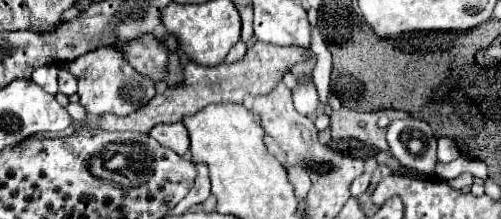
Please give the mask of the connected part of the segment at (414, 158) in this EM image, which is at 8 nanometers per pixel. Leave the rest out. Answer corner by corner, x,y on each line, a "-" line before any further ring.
414,117
398,119
388,127
388,145
392,157
408,171
418,175
434,175
438,165
436,135
428,123

